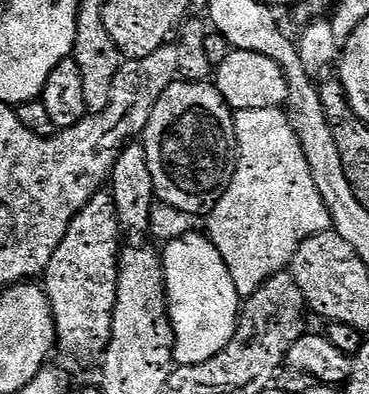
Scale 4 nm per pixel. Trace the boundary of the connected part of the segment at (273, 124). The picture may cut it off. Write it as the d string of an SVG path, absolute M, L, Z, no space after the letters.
M274 106L237 110L234 115L237 157L233 180L227 184L227 191L218 204L206 215L205 233L217 248L217 252L221 252L221 260L225 260L229 276L233 276L233 288L237 288L240 299L245 300L250 294L257 292L257 288L261 288L265 280L284 273L290 267L301 243L332 229L332 224L319 193L315 191L311 173L303 159L301 144L286 113L280 107Z

